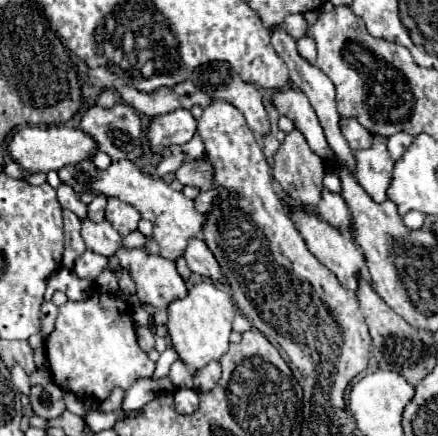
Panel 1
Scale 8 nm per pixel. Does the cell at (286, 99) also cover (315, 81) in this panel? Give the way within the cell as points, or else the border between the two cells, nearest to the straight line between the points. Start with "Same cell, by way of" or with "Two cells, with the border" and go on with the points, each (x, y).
Two cells, with the border (291, 86), (303, 92), (309, 99), (313, 110), (317, 113), (322, 131), (325, 131), (327, 142), (339, 161)

